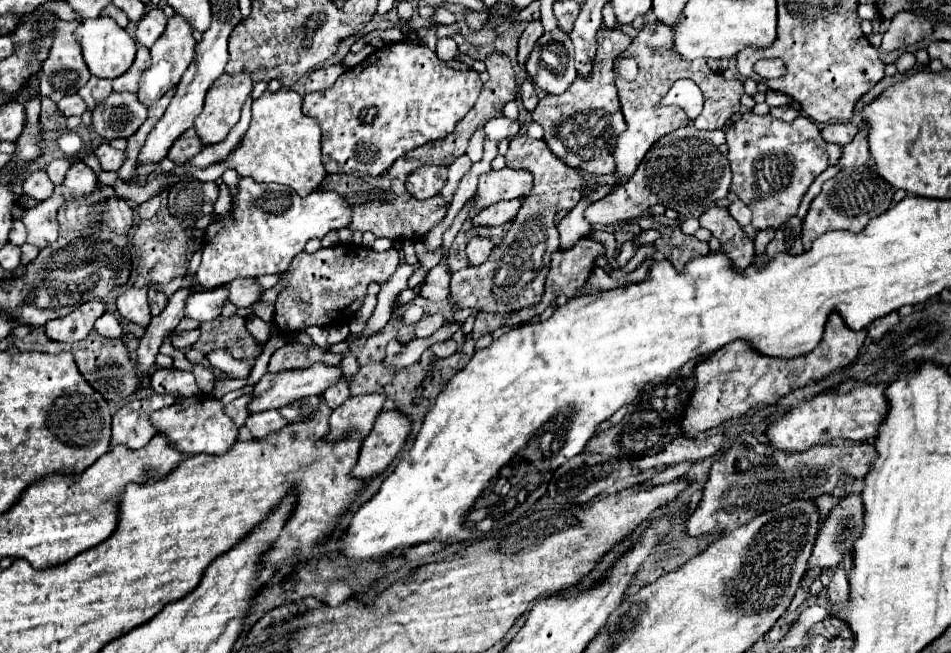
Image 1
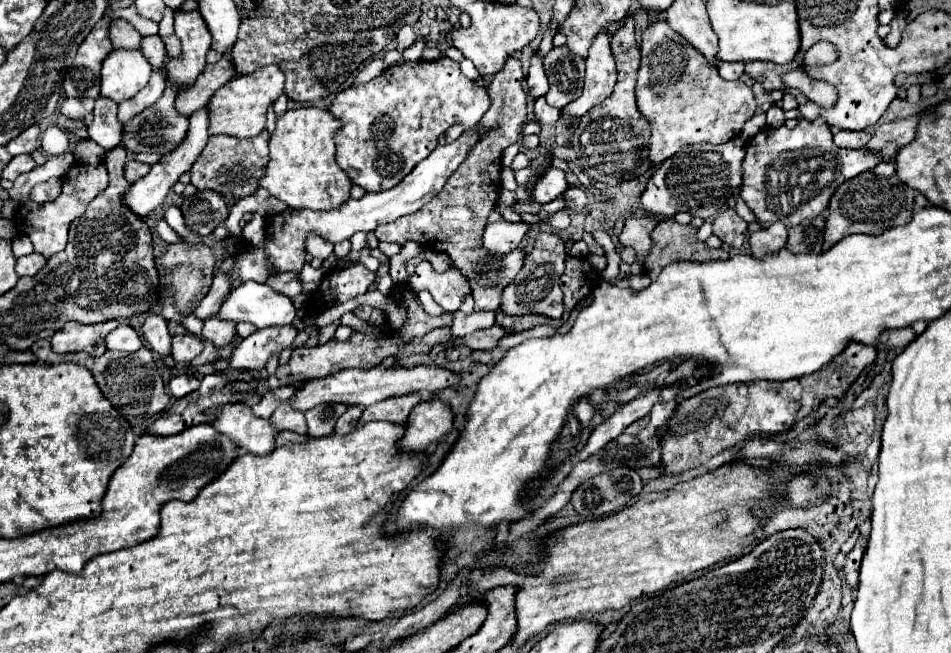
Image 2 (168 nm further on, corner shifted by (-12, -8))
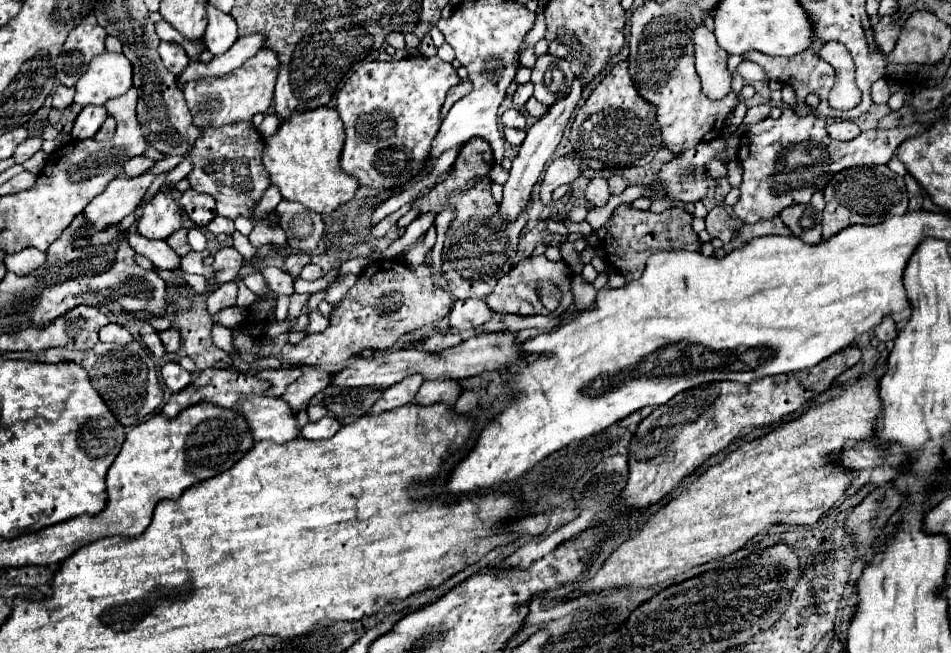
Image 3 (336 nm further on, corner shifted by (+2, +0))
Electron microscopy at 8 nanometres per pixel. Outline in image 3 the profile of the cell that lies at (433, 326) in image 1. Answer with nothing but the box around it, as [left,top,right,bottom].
[450,299,492,331]

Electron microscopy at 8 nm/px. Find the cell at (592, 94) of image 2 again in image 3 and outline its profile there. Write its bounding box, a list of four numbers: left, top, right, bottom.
[498,77,584,223]

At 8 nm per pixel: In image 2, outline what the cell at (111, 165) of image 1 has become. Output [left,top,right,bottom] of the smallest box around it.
[124,161,150,183]

